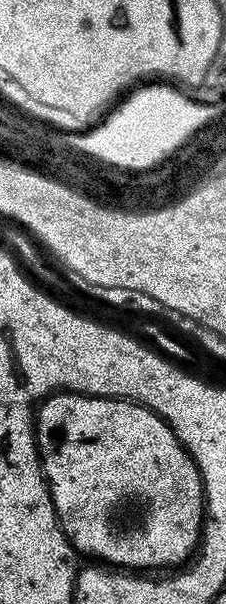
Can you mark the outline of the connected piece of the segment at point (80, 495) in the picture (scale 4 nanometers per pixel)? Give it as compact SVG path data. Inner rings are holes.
M63 391L51 394L44 398L40 402L36 411L36 447L40 451L40 465L44 468L44 477L48 481L48 490L52 493L52 502L56 508L56 517L60 520L60 525L64 528L64 533L68 536L68 542L72 544L72 548L76 550L77 554L83 555L84 553L88 557L97 557L97 562L103 563L108 567L119 567L124 571L168 571L173 567L180 567L185 564L197 552L200 543L200 530L204 527L204 484L200 478L200 468L194 463L187 451L184 449L184 444L176 438L172 426L164 420L147 405L142 405L134 401L121 401L115 397L88 397L84 393L65 393Z

